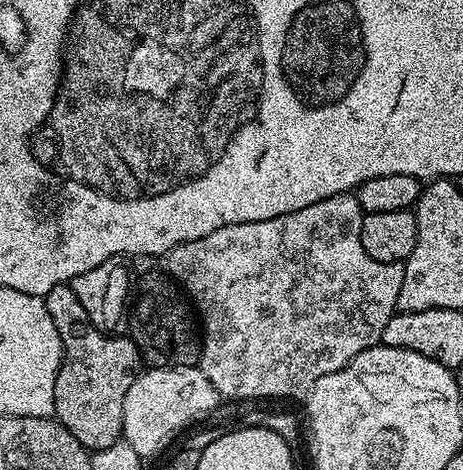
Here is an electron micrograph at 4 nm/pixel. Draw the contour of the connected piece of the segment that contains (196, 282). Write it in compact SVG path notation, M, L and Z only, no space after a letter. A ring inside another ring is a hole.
M357 194L332 195L308 205L307 208L296 209L295 212L273 214L270 220L252 221L250 224L224 225L224 229L216 229L208 233L206 239L197 239L189 243L190 299L188 295L188 307L200 324L200 337L250 337L250 347L274 347L274 369L302 369L304 377L313 387L316 381L320 381L320 377L328 373L336 373L336 369L351 363L357 355L366 350L362 347L332 347L332 339L370 339L370 319L392 318L400 307L398 298L404 294L402 266L378 263L364 251L364 246L361 245L363 216Z

